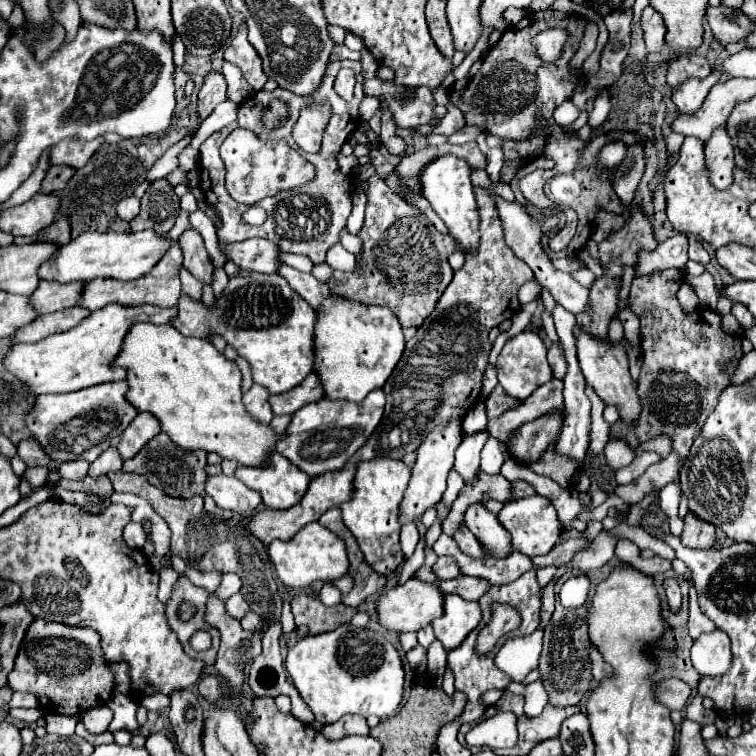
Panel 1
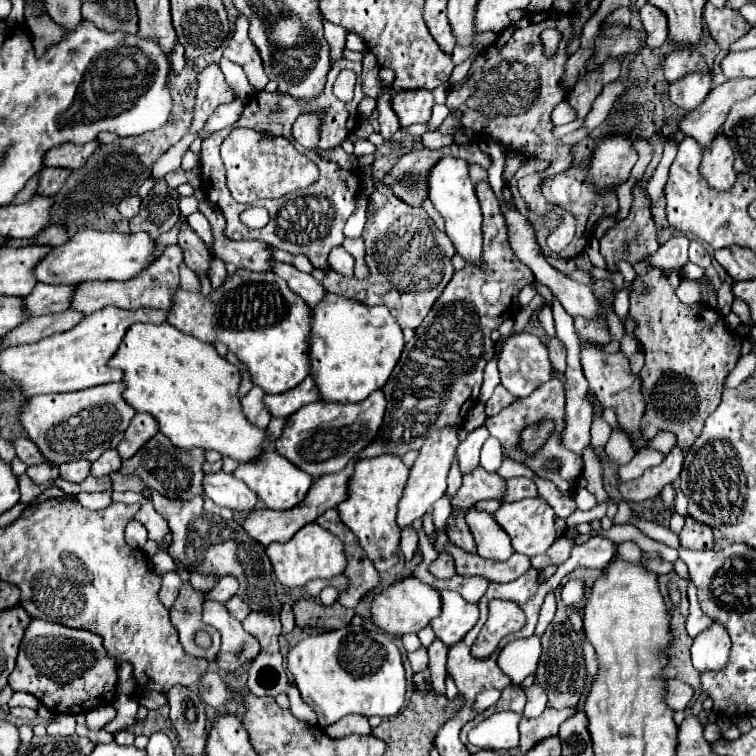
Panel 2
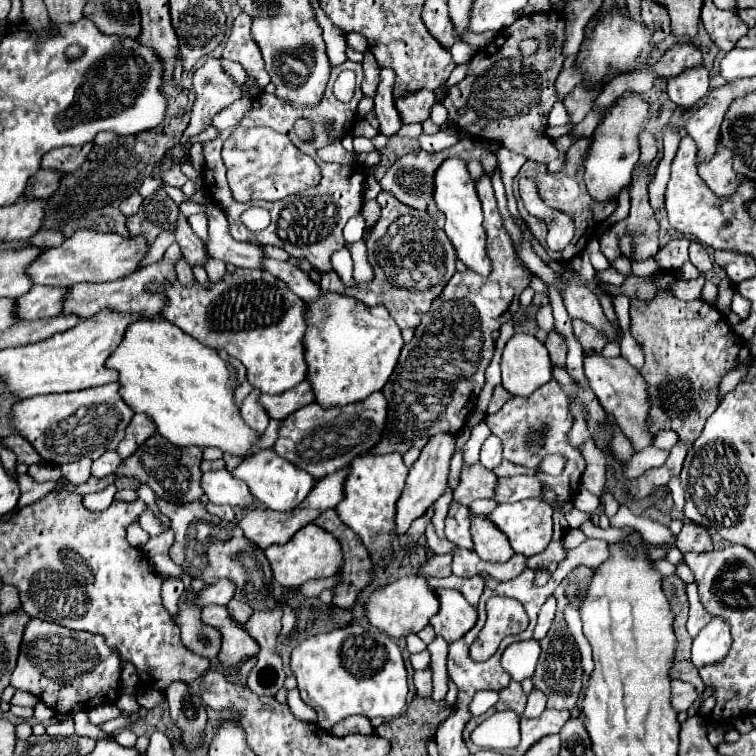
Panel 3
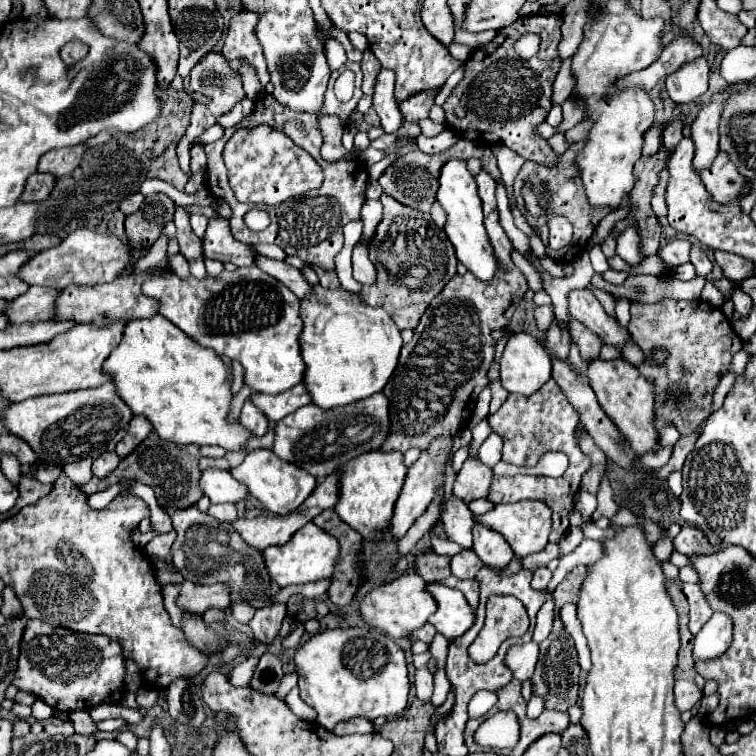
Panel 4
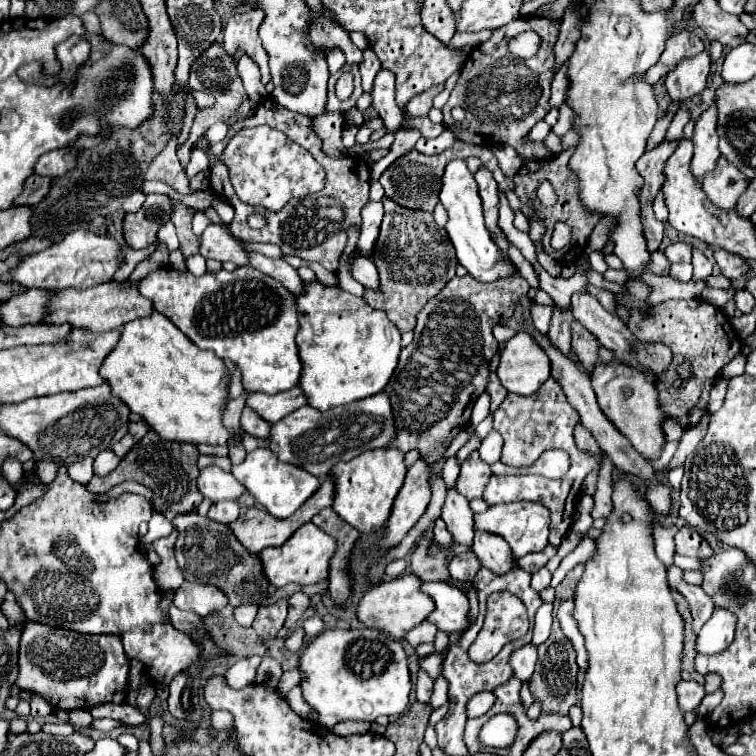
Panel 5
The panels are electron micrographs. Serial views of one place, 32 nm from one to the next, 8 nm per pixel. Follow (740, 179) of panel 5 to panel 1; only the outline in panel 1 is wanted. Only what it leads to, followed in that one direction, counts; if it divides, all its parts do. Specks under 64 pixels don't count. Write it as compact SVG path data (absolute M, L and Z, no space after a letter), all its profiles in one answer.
M718 128L712 134L708 144L704 146L704 156L706 156L706 168L708 168L708 178L712 186L718 190L728 190L730 184L734 182L734 176L732 176L734 152L724 128Z

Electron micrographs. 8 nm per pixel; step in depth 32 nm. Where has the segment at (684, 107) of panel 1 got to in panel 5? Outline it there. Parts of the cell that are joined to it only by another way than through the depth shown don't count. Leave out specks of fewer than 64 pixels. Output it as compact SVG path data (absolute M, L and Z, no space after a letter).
M700 52L692 58L684 58L676 64L666 76L666 90L670 98L684 102L706 88L706 78L710 72L710 58L706 52Z

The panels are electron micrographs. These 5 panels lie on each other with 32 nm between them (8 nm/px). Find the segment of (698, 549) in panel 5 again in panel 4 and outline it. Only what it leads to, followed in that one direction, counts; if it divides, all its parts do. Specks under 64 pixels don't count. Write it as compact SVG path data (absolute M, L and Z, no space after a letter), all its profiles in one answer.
M690 524L682 526L680 534L674 538L674 546L680 554L686 556L704 556L712 552L712 546L706 540L706 536L698 528L692 528Z

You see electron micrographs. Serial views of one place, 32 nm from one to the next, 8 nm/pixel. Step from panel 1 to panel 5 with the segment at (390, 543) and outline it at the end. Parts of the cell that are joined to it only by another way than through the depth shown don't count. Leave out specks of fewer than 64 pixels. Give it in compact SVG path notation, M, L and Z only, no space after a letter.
M398 448L368 450L350 462L336 464L328 476L334 480L334 512L360 532L382 530L384 520L388 520L388 512L392 510L392 500L406 476L404 452Z

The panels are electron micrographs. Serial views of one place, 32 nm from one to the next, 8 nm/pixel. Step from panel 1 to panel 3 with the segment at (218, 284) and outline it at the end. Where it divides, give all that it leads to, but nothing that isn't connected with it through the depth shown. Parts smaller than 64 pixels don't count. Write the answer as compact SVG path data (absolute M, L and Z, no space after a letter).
M210 258L205 265L205 270L210 281L219 282L226 272L226 265L221 260Z

